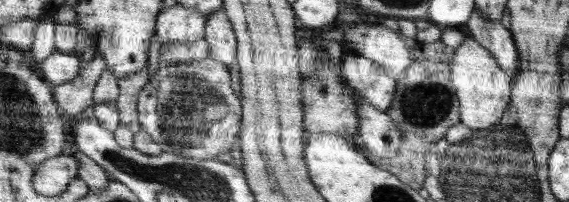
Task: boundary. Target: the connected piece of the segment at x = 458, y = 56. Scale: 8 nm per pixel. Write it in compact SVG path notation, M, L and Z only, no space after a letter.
M466 38L455 48L455 63L451 63L451 75L455 75L455 94L463 106L463 125L474 130L502 121L503 112L510 102L511 76L505 71L492 52L487 51L478 40Z

